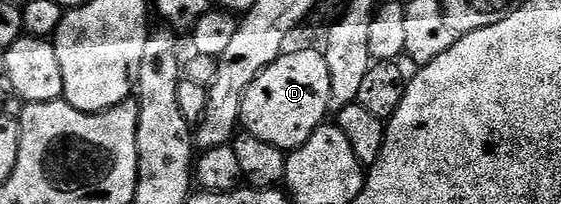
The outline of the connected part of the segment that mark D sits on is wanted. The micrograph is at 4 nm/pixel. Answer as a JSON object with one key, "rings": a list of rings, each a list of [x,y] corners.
{"rings":[[[305,48],[302,52],[286,51],[281,57],[269,64],[251,82],[251,86],[241,97],[241,119],[244,131],[250,136],[259,138],[271,146],[282,150],[292,150],[303,146],[307,138],[315,134],[315,130],[326,123],[328,112],[331,112],[333,90],[331,86],[331,70],[327,64],[324,51]]]}

